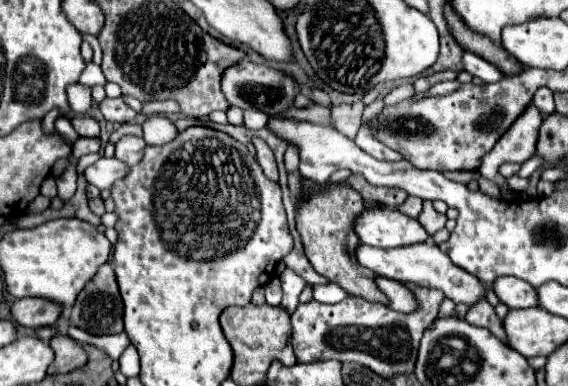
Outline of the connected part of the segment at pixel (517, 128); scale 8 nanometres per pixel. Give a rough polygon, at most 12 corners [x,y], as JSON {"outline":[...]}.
{"outline":[[532,104],[478,168],[498,182],[502,162],[522,164],[536,150],[542,114]]}

